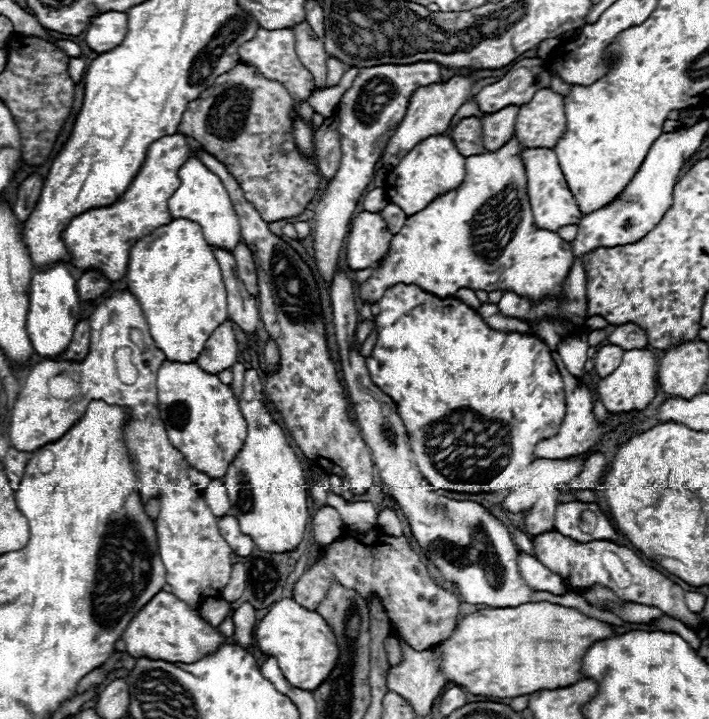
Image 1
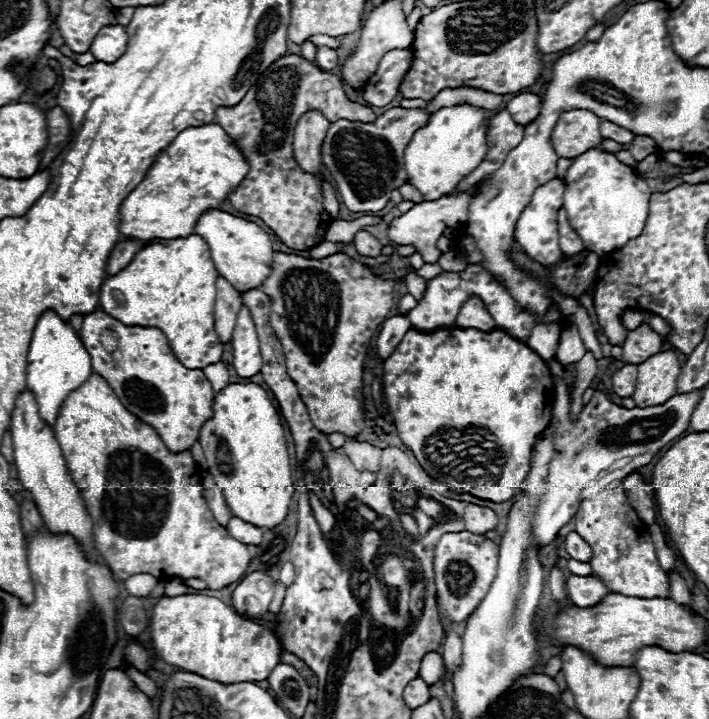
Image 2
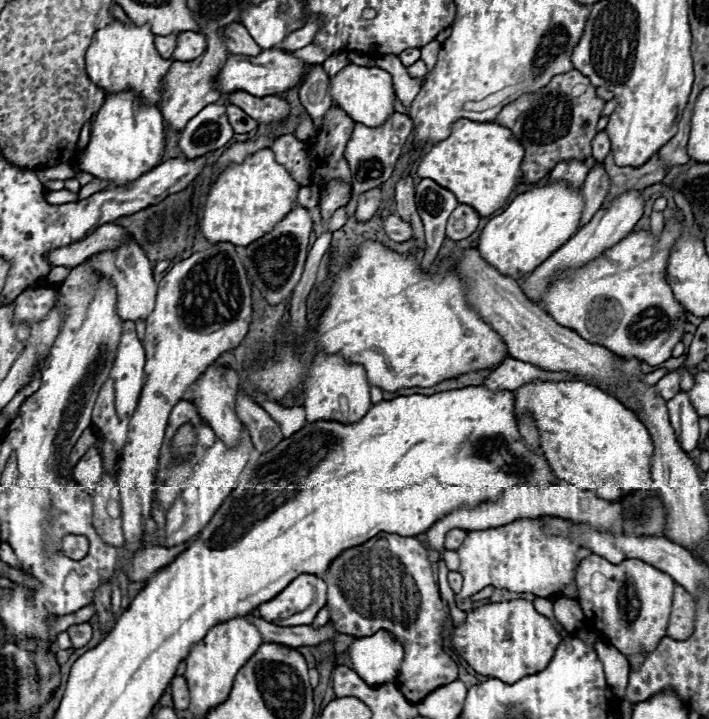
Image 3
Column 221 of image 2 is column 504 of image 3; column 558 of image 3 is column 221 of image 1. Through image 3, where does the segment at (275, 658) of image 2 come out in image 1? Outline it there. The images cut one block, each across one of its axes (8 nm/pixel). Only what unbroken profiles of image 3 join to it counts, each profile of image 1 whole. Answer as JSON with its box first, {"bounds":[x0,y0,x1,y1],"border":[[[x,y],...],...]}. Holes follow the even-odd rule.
{"bounds":[122,590,228,664],"border":[[[164,590],[158,592],[154,600],[150,600],[136,612],[128,628],[122,632],[122,640],[126,642],[126,652],[134,658],[150,656],[152,660],[170,660],[186,664],[190,664],[190,660],[200,660],[202,656],[206,656],[206,652],[214,652],[218,644],[228,642],[228,638],[220,634],[218,628],[206,624],[206,620],[186,608],[182,600]]]}

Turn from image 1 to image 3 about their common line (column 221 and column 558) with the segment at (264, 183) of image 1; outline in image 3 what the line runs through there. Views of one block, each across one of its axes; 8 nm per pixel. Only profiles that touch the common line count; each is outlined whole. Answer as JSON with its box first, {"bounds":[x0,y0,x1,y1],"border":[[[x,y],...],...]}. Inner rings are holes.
{"bounds":[494,70,606,182],"border":[[[574,70],[562,76],[554,76],[546,88],[530,96],[522,96],[522,100],[502,108],[494,122],[510,128],[526,148],[522,162],[522,182],[540,182],[550,172],[550,168],[558,164],[558,160],[588,158],[592,154],[590,142],[596,136],[596,124],[604,104],[606,100],[596,96],[596,88],[590,84],[590,80]]]}

